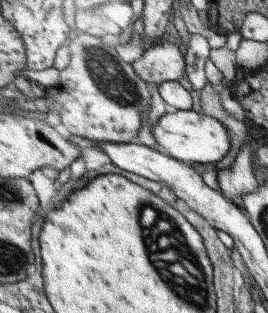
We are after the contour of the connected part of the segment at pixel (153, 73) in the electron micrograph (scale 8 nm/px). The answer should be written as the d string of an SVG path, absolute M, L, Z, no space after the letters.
M175 43L147 47L142 57L133 63L136 73L146 82L179 81L184 75L184 52Z

